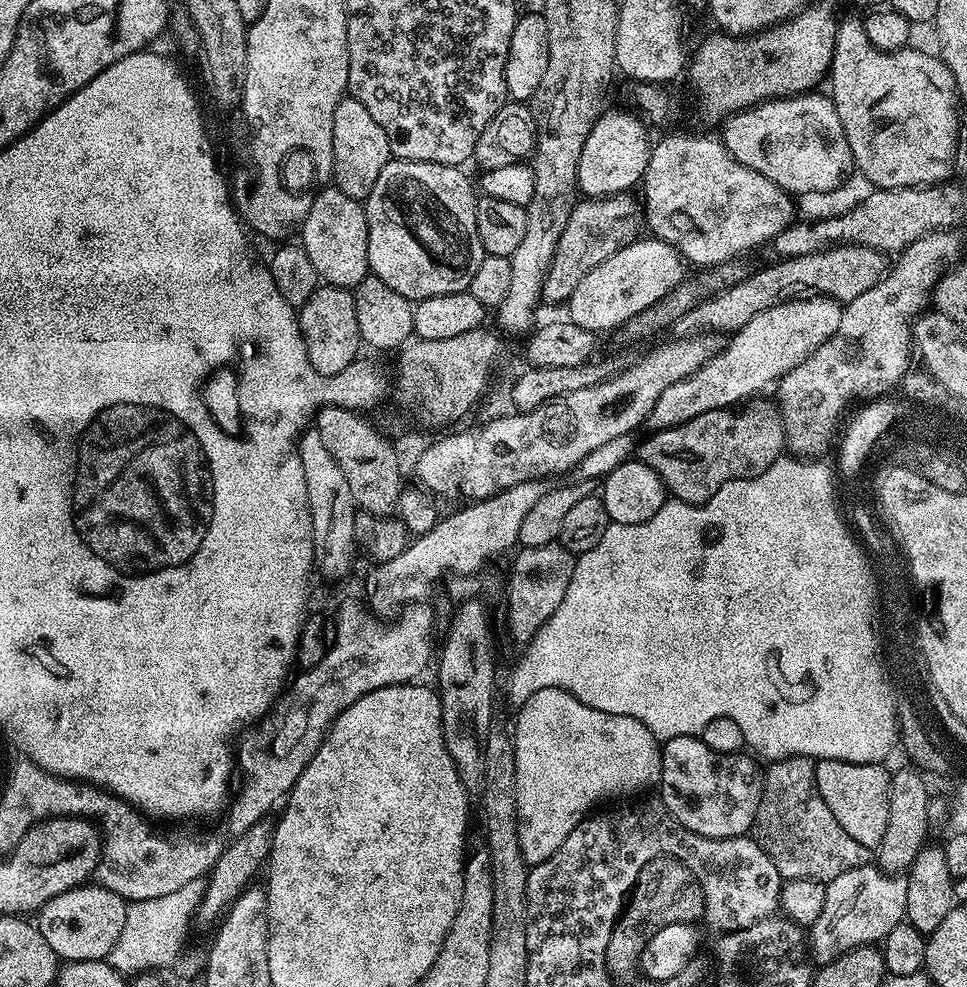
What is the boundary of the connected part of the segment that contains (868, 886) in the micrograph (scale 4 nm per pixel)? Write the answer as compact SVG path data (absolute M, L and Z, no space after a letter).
M879 866L846 870L846 874L838 874L838 878L827 881L826 902L822 906L822 914L818 917L818 922L810 926L810 952L815 963L823 966L851 948L872 946L883 941L890 934L890 930L894 930L894 926L898 926L905 919L907 889L907 875L886 872Z

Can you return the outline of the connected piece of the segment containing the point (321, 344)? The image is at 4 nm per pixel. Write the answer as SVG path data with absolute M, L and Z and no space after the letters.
M321 285L307 299L307 302L298 310L297 320L302 330L307 346L307 357L314 370L318 370L323 376L333 376L344 370L350 362L359 357L359 348L362 348L360 331L358 330L355 293L351 289L336 288L332 285Z

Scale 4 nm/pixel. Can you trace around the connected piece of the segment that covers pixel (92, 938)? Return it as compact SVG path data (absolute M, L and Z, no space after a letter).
M88 882L58 894L41 908L38 913L38 927L42 938L50 942L50 950L58 950L66 956L104 960L122 934L129 905L129 901L123 900L108 888L96 882Z

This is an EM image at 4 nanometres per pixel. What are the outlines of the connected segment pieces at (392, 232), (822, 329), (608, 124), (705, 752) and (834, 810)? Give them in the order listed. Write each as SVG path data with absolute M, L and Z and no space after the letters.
M389 160L386 166L382 166L382 174L378 174L378 182L374 182L374 190L370 190L367 200L363 201L366 222L368 223L368 266L371 275L382 278L390 290L398 290L398 294L405 296L413 302L434 298L438 294L454 294L466 292L470 286L470 278L478 271L478 265L486 255L482 242L478 238L478 222L476 221L476 201L478 192L472 189L468 176L455 164L435 164L434 162L422 162L421 160Z
M817 295L797 299L786 308L778 305L762 310L762 314L750 318L746 326L735 332L729 339L732 341L717 356L709 355L694 374L662 390L658 402L654 402L654 410L650 410L647 427L652 430L673 428L710 410L732 408L763 393L760 391L767 384L775 385L834 335L841 311L837 301Z
M605 111L598 119L586 146L582 146L582 158L578 162L577 189L588 198L607 198L627 193L641 183L648 165L650 151L649 129L635 115Z
M699 736L663 741L659 799L671 816L694 834L719 840L745 835L756 823L762 772L756 769L757 761L751 755L744 755L740 752L718 754L701 742Z
M816 760L816 785L822 802L830 806L830 814L838 818L838 826L862 842L862 846L876 850L886 834L886 822L890 818L890 786L892 778L883 763L855 764L845 760Z

